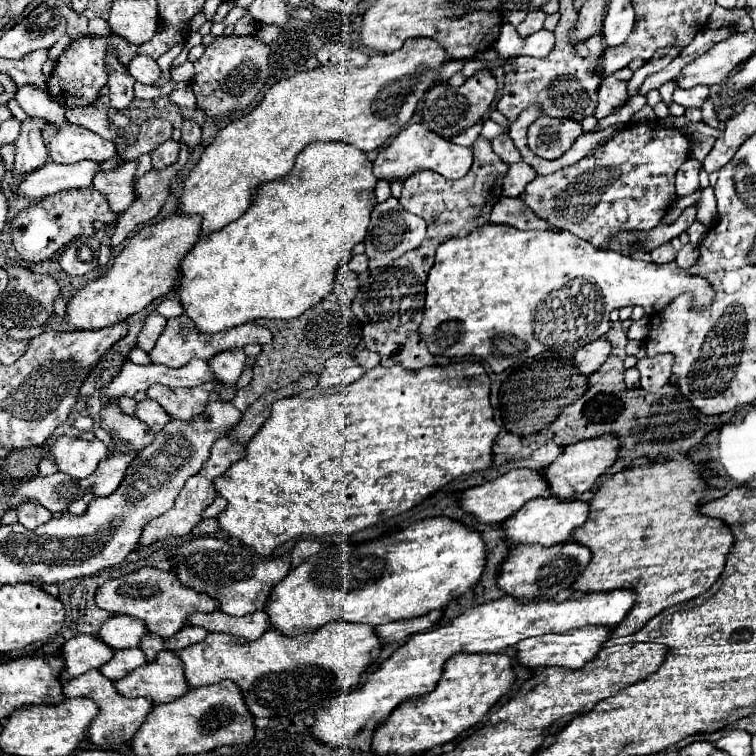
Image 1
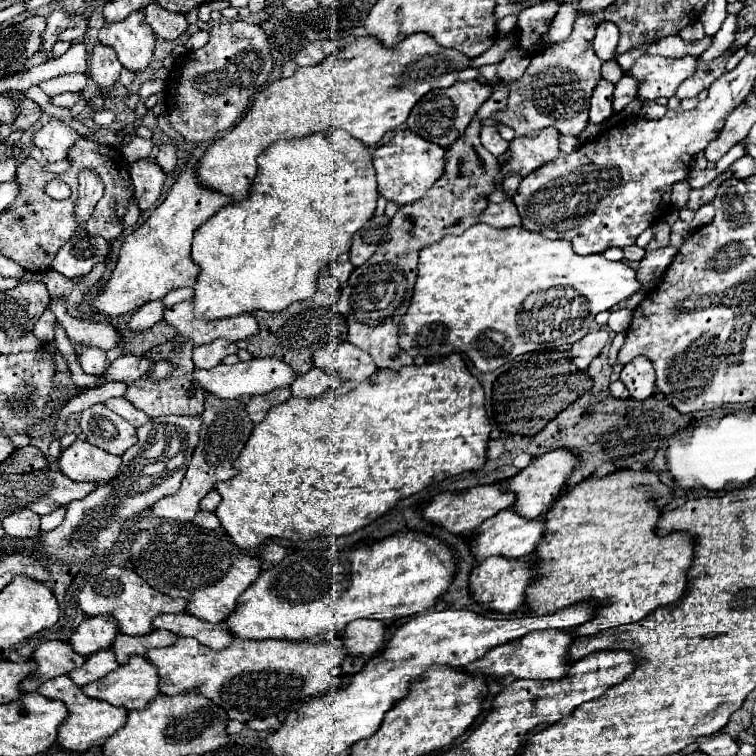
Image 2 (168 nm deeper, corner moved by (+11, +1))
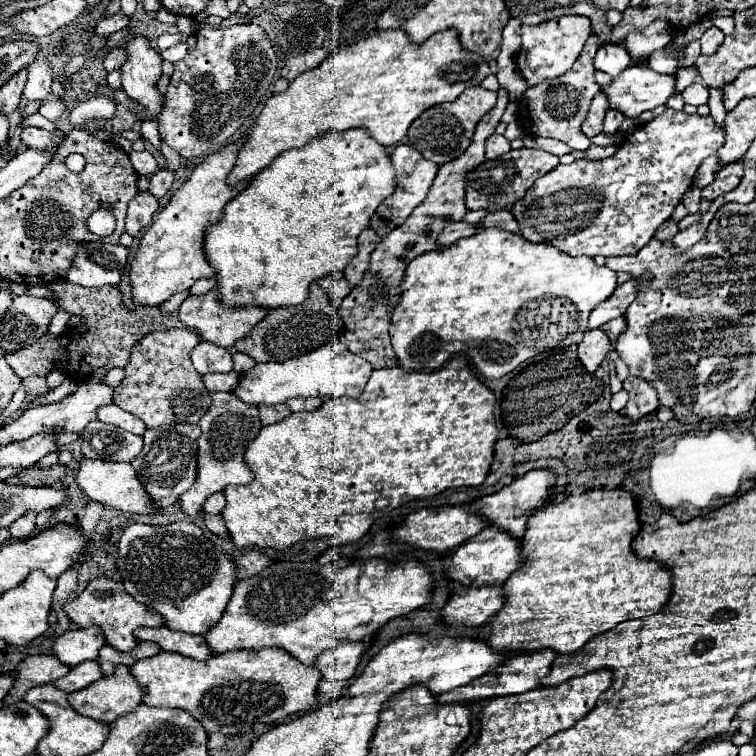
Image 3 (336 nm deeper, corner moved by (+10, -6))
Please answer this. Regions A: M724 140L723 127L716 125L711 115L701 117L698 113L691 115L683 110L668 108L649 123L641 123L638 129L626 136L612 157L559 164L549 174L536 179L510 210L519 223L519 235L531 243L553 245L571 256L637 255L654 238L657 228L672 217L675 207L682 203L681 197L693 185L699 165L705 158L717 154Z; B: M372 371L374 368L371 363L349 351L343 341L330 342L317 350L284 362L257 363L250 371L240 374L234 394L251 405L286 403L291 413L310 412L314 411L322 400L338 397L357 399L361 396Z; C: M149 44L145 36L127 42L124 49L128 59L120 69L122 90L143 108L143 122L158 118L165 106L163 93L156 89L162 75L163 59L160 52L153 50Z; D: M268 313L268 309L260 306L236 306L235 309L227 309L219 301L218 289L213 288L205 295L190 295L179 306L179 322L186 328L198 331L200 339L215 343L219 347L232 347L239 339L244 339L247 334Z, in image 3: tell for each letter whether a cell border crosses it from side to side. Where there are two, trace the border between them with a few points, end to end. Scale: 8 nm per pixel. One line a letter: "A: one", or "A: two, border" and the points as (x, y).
A: one
B: two, border (321, 400), (317, 396), (298, 396), (291, 397), (285, 402)
C: one
D: one

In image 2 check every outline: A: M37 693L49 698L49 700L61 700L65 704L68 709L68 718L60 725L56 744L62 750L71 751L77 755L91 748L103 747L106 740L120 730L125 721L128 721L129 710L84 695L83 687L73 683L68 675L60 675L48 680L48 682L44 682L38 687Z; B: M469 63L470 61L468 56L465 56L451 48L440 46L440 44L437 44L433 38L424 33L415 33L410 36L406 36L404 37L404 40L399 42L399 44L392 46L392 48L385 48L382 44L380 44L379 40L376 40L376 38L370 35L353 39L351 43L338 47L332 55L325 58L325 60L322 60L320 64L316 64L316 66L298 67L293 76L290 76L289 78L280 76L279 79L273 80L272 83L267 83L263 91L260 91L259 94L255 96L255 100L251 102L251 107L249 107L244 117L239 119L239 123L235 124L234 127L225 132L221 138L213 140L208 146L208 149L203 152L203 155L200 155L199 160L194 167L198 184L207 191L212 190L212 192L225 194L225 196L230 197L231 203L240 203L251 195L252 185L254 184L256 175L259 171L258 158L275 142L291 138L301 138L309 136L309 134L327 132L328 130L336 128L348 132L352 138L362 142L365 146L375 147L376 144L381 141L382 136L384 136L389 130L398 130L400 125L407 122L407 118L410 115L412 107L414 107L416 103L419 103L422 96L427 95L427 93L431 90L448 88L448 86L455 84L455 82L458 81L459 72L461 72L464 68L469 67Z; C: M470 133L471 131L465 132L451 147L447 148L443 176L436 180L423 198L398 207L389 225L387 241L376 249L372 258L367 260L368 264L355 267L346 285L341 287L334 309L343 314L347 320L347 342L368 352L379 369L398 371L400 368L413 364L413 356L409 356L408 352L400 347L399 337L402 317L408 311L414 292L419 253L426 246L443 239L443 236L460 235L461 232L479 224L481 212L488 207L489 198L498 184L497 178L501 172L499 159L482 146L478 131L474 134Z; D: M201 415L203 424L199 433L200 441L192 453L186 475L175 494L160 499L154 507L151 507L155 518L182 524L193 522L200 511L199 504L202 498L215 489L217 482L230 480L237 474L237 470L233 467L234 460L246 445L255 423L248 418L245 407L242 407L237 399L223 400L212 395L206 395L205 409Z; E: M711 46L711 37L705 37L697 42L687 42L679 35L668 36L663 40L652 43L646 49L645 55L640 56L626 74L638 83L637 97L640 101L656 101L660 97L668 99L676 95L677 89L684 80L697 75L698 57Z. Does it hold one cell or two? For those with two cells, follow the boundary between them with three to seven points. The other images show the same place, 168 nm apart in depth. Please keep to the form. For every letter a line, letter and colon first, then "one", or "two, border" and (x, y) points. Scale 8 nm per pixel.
A: one
B: one
C: one
D: one
E: two, border (645, 55), (661, 55), (675, 58), (690, 54), (697, 57)

